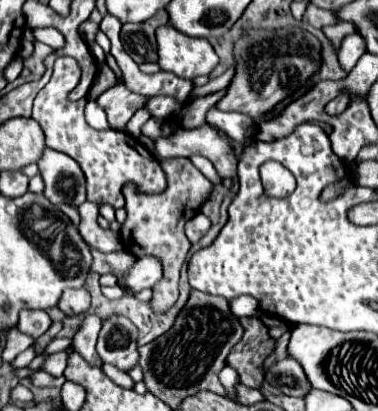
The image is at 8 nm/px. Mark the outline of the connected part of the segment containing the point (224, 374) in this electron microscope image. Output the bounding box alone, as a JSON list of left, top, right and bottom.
[218,366,240,394]

